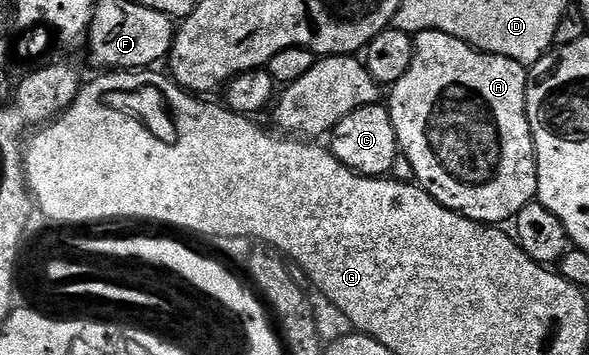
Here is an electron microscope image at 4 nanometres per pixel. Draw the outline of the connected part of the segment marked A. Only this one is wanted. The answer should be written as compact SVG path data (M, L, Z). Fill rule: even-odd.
M422 29L420 33L413 37L413 58L407 67L407 71L397 80L397 84L392 86L393 93L387 97L387 108L391 115L391 123L395 127L395 135L400 152L409 160L409 165L413 168L416 184L431 194L437 202L459 215L463 215L472 221L482 221L484 225L500 226L501 221L512 222L523 207L527 207L530 201L537 196L537 160L533 150L533 140L531 139L531 127L525 114L525 86L527 84L526 66L520 65L517 61L512 61L506 57L500 57L494 53L482 53L481 50L468 45L466 41L455 39L438 29Z

